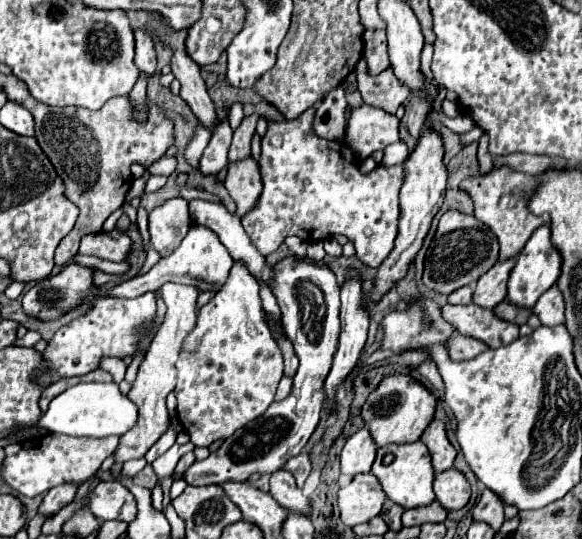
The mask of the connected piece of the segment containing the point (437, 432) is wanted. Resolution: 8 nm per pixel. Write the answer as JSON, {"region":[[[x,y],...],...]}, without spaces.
{"region":[[[434,419],[428,429],[422,435],[422,441],[426,443],[426,447],[430,449],[432,455],[432,465],[436,473],[442,473],[446,469],[452,467],[454,459],[456,459],[456,449],[452,447],[452,443],[446,437],[446,427],[444,421]]]}

